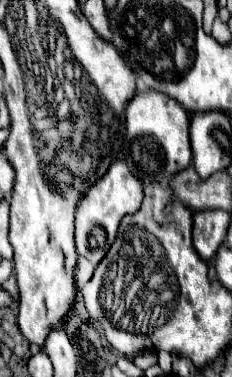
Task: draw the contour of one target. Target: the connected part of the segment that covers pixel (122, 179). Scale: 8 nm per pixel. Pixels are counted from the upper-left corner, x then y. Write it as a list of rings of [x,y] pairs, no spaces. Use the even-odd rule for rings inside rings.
[[[113,162],[107,174],[97,180],[79,200],[77,214],[75,214],[75,242],[77,242],[77,254],[85,256],[93,266],[101,262],[101,258],[111,248],[119,222],[125,214],[133,214],[141,208],[143,200],[143,186],[135,176],[131,176],[127,164]]]

